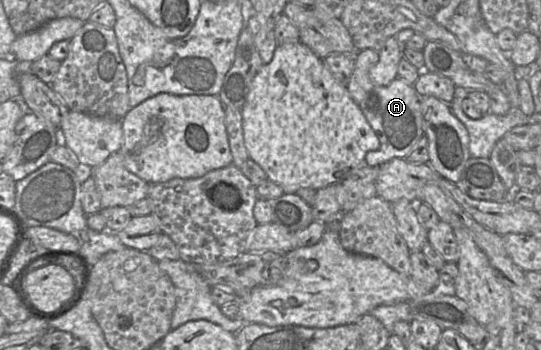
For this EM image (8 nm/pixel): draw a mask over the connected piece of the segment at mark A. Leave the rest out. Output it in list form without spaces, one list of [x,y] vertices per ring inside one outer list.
[[[366,49],[354,55],[355,68],[346,88],[352,99],[362,110],[364,116],[375,131],[380,147],[365,156],[365,164],[379,167],[394,158],[406,159],[415,144],[424,136],[421,98],[413,85],[401,78],[394,79],[387,86],[374,85],[369,77],[370,69],[379,61],[379,52]]]

